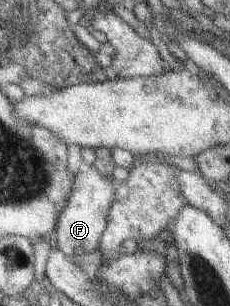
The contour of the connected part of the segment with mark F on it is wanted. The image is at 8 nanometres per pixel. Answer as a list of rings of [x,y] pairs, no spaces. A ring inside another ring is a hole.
[[[95,166],[82,167],[75,175],[67,205],[59,216],[55,237],[57,247],[67,259],[71,260],[76,254],[93,253],[99,249],[101,235],[103,235],[107,225],[111,203],[115,199],[117,184],[118,182],[111,177],[105,177],[103,173],[99,173]]]

